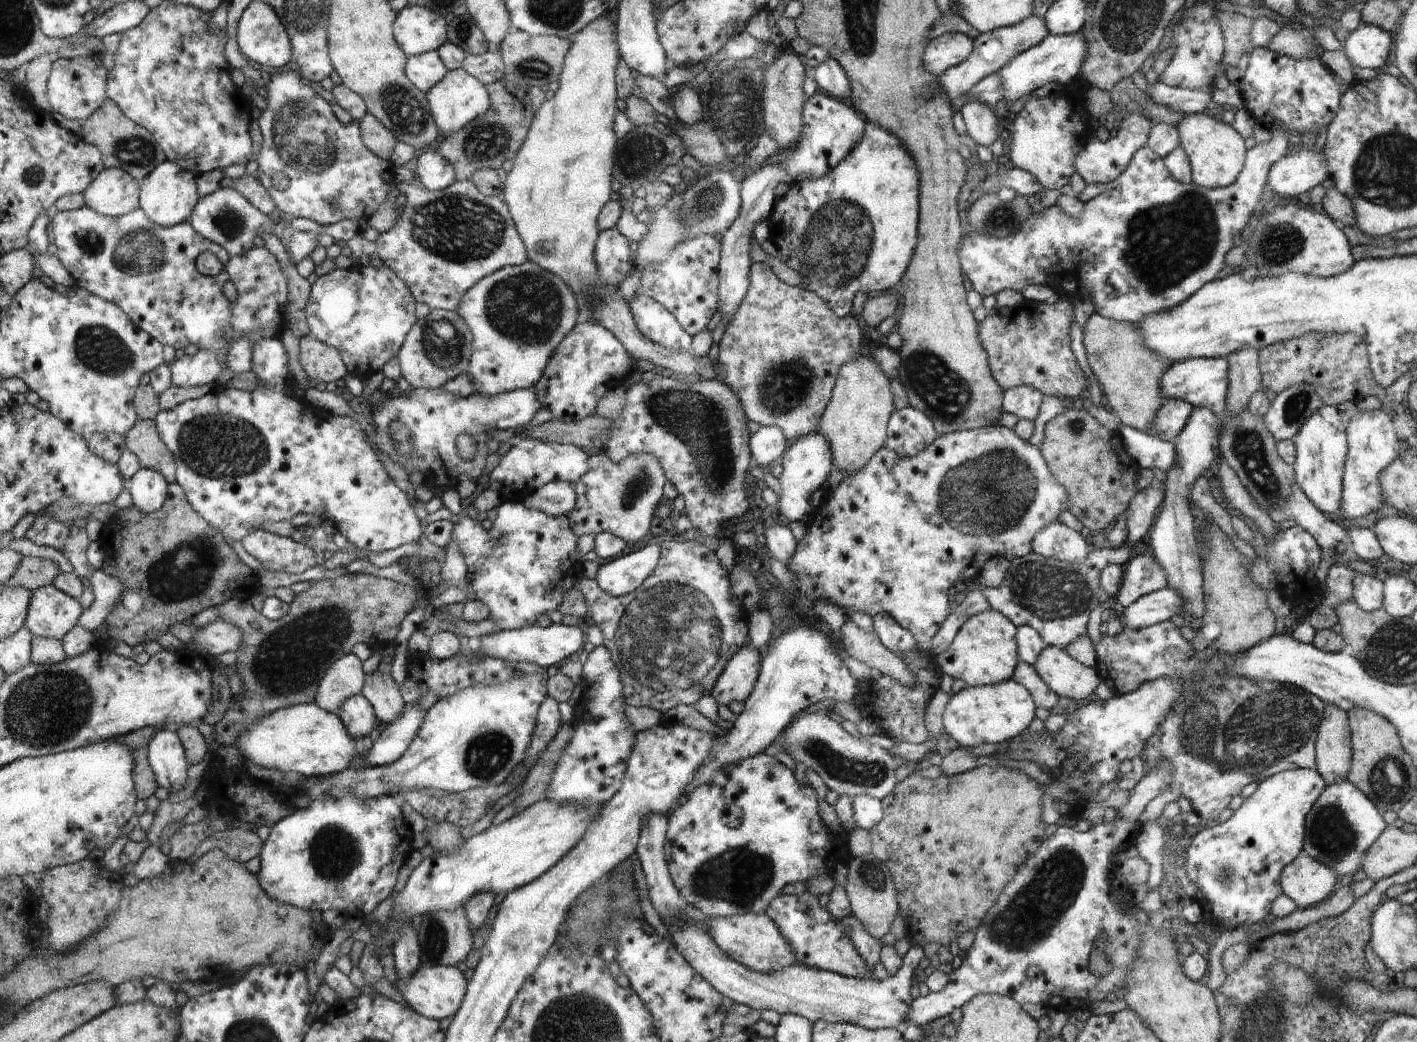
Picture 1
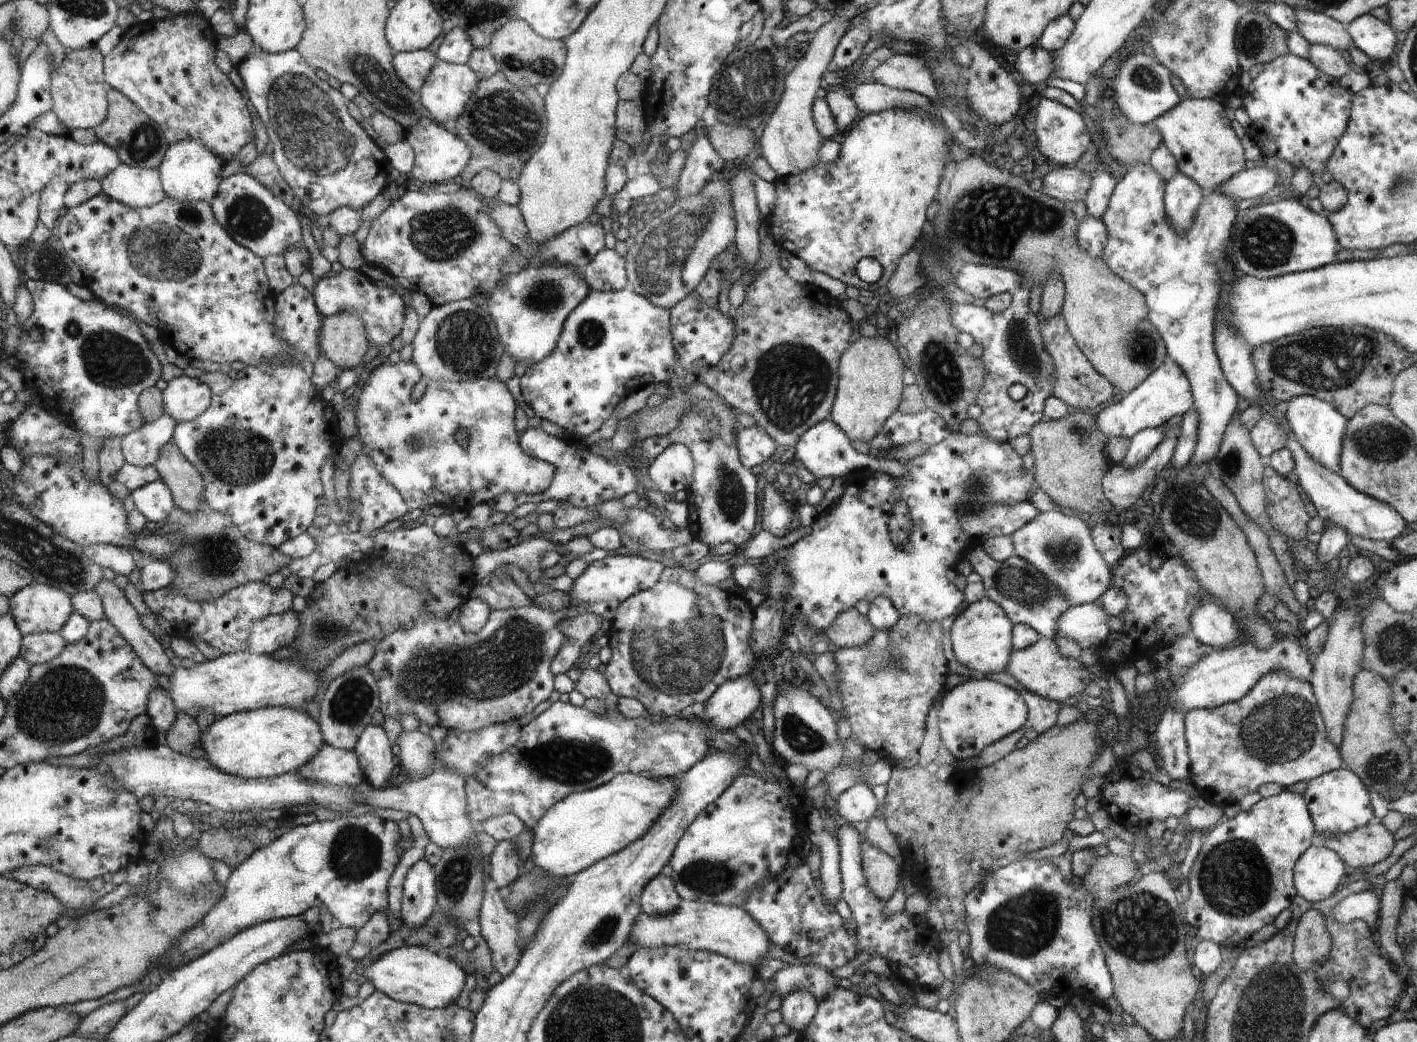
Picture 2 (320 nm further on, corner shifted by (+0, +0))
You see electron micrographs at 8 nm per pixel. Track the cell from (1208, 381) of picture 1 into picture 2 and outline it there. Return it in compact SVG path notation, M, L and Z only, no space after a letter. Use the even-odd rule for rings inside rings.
M1167 356L1162 366L1151 372L1134 391L1123 394L1120 402L1106 406L1100 411L1096 415L1095 427L1106 440L1116 437L1131 439L1144 429L1162 427L1172 417L1184 415L1193 404L1189 380L1183 374L1180 365Z

